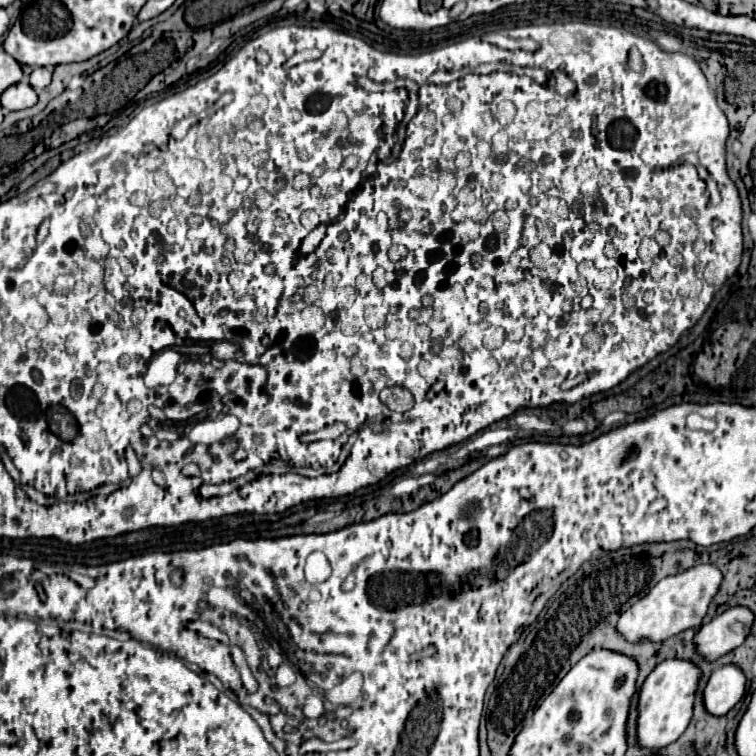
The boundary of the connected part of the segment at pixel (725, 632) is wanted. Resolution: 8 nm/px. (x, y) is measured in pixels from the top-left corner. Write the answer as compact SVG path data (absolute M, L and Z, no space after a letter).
M729 608L727 612L699 628L693 640L695 650L709 662L715 662L717 658L743 644L749 634L751 622L753 614L747 608Z

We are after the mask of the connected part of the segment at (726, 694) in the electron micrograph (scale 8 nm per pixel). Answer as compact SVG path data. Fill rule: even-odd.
M727 664L711 672L705 690L703 704L713 716L725 716L745 694L745 676L741 668Z

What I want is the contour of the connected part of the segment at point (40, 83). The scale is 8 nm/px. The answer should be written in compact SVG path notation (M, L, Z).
M43 66L43 68L33 68L33 72L31 72L31 76L29 76L29 78L31 78L29 84L33 86L35 92L41 92L45 86L49 86L51 74L53 74L53 68L47 68L47 66Z

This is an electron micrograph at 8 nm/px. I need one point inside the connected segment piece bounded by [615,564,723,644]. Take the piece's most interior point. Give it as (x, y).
(676, 603)

